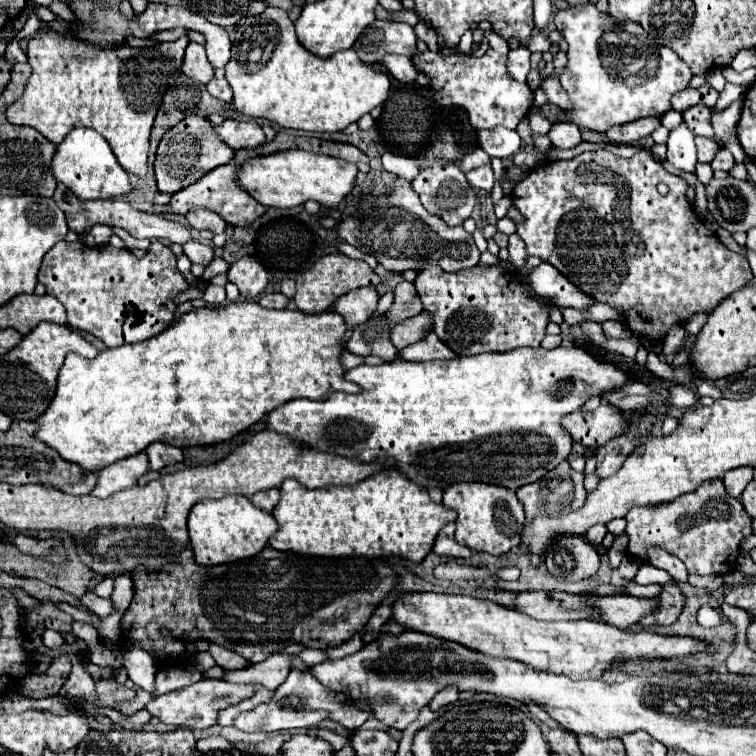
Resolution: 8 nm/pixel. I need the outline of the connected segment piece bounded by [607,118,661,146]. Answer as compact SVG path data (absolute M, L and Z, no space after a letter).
M645 118L645 120L635 120L633 124L625 124L625 128L611 128L607 132L607 138L617 144L635 144L641 138L647 138L661 126L659 118Z

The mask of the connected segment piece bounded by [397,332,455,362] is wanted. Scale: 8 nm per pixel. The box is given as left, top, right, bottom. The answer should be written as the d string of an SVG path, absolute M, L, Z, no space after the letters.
M429 332L425 338L421 338L417 344L409 344L407 348L397 352L397 358L409 360L409 362L427 362L427 360L447 360L455 358L455 354L437 340L435 332Z

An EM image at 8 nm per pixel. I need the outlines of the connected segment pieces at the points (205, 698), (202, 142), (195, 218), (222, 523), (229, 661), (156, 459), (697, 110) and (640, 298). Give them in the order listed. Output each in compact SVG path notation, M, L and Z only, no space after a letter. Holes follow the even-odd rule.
M201 680L201 682L195 682L187 688L181 688L181 690L163 694L163 696L155 696L145 706L145 710L165 724L187 726L187 728L207 728L207 726L215 724L217 712L221 708L237 704L237 702L249 698L249 696L253 696L253 686L251 684L229 684L225 680Z
M197 114L185 116L177 126L165 132L165 136L159 142L157 158L155 158L155 176L157 176L157 188L159 192L175 194L191 184L195 184L199 178L203 178L207 172L211 172L217 166L223 166L231 162L235 156L235 150L229 148L215 132L213 124Z
M195 208L193 212L187 212L185 218L187 218L189 226L195 228L195 230L207 228L207 230L211 230L211 232L215 232L215 234L221 234L221 232L225 232L225 228L227 228L225 220L223 220L217 212L207 210L207 208Z
M227 496L221 500L201 500L189 512L189 538L195 560L201 566L229 564L259 554L267 540L279 530L275 518L251 504L245 496Z
M209 642L209 654L215 658L217 666L221 666L221 668L225 668L225 670L235 670L235 668L245 668L245 666L249 666L249 662L247 662L245 658L241 658L241 656L237 656L235 652L229 652L227 648L217 646L217 644L213 644L213 642Z
M153 442L147 446L147 456L149 456L149 470L161 470L163 466L175 464L183 460L183 450L177 446L169 446L163 442Z
M693 106L693 108L687 108L683 112L683 122L687 124L687 128L695 134L695 136L707 136L707 138L713 138L713 128L709 124L709 116L711 116L711 110L707 106Z
M601 148L583 152L571 160L535 166L515 184L513 204L525 218L517 234L525 242L529 256L549 262L581 292L609 304L633 334L663 340L673 326L693 314L711 314L721 300L747 286L753 278L747 258L723 246L715 232L695 214L685 196L687 188L689 184L681 176L667 172L647 150L639 150L631 158L621 158ZM659 184L667 186L667 194L659 192Z

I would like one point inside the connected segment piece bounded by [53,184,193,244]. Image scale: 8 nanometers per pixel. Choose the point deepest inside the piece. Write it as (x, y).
(82, 215)

